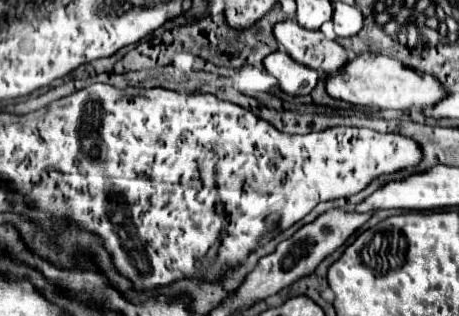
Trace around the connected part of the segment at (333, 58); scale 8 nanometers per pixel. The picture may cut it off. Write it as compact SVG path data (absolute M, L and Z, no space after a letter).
M283 21L275 25L273 33L291 59L319 73L333 73L345 63L345 49L321 31L303 29L297 21Z

